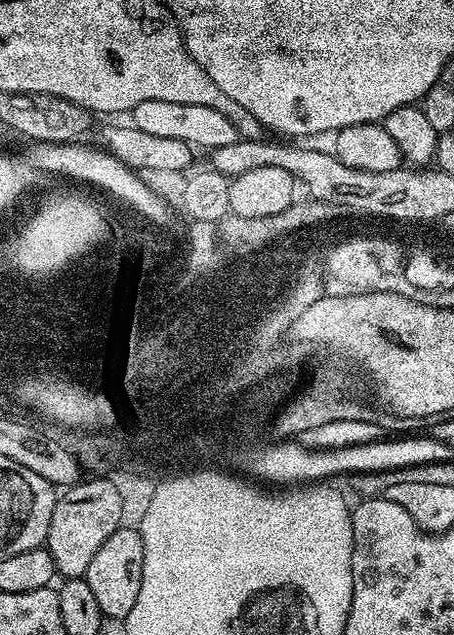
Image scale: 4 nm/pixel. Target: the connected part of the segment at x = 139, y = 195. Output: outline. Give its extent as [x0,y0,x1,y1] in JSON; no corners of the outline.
[23,140,173,227]

